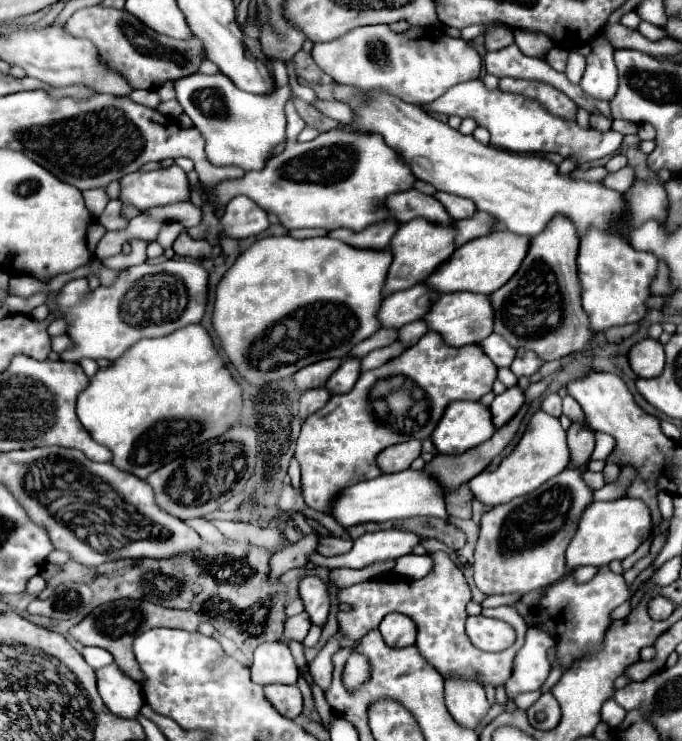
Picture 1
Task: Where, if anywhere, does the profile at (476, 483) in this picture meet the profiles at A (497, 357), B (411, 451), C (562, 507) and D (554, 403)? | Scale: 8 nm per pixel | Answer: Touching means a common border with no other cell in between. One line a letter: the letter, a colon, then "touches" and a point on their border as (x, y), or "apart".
A: apart
B: apart
C: touches (533, 490)
D: touches (549, 413)

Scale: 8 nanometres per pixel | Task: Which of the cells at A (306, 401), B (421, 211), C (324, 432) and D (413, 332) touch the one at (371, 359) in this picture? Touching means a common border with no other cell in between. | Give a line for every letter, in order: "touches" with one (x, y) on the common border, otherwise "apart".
A: apart
B: apart
C: touches (385, 362)
D: touches (402, 343)

